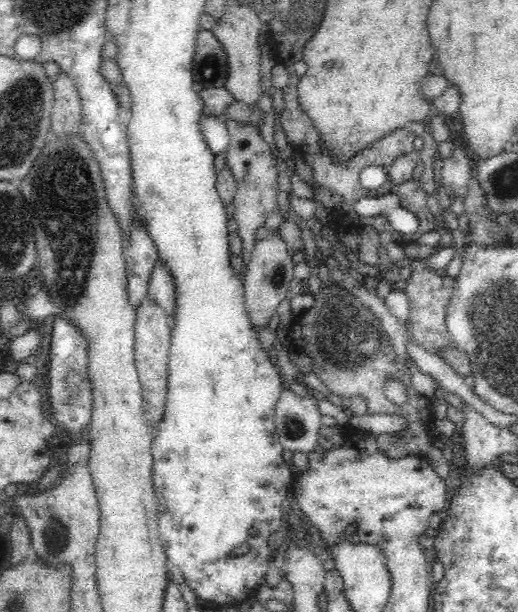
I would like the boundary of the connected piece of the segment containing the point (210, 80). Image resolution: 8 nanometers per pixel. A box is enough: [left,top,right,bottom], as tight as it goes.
[193,30,228,87]

